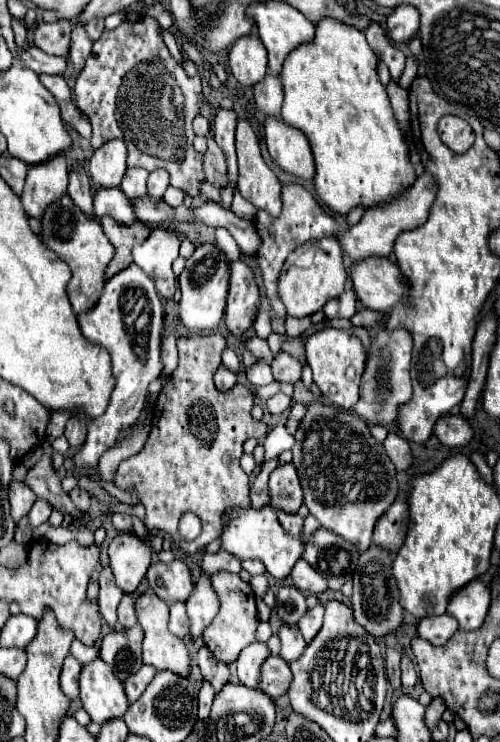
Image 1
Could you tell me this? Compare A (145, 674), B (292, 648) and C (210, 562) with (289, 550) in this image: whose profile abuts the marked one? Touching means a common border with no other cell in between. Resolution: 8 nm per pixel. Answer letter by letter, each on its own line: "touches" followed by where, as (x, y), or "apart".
A: apart
B: apart
C: touches (231, 554)

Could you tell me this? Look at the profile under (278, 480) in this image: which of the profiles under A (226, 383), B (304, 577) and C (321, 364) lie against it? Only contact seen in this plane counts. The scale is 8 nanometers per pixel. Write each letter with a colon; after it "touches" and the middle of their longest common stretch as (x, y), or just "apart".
A: apart
B: apart
C: apart

